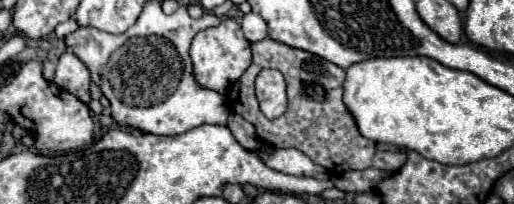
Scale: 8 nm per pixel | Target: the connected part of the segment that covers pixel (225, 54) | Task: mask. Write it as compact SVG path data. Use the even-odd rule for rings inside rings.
M222 18L222 22L214 28L206 28L196 34L190 46L190 58L194 66L194 78L202 88L214 90L218 94L226 94L226 90L244 74L244 70L252 64L250 42L244 38L240 24L232 18Z

